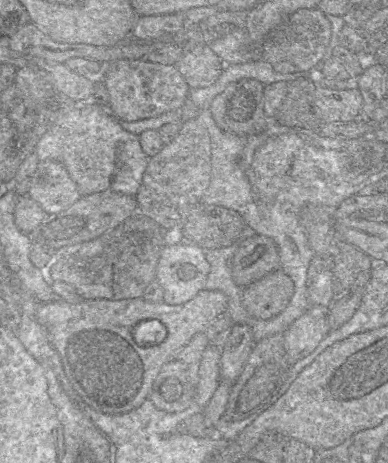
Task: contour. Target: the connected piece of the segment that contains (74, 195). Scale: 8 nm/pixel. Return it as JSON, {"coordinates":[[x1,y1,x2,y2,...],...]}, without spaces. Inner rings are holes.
{"coordinates":[[43,160,39,161,33,174,28,197,38,203,47,214,57,214,73,205,81,198,81,194,63,164,55,160]]}

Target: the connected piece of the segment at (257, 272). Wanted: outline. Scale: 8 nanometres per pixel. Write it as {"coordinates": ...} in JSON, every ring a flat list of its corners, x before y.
{"coordinates":[[259,234,240,243,231,263,233,280,240,287,246,287,277,269,279,256,274,241]]}

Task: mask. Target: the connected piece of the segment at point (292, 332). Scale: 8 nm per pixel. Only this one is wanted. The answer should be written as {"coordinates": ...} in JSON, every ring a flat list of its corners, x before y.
{"coordinates":[[309,307,283,333,289,365,309,355,329,332,327,309]]}

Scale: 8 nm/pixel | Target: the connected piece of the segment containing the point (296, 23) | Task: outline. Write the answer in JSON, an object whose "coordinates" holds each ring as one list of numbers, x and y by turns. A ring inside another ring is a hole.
{"coordinates":[[298,9,268,33,259,47,259,58,281,74,308,73,324,60,330,37,330,22,319,9]]}

